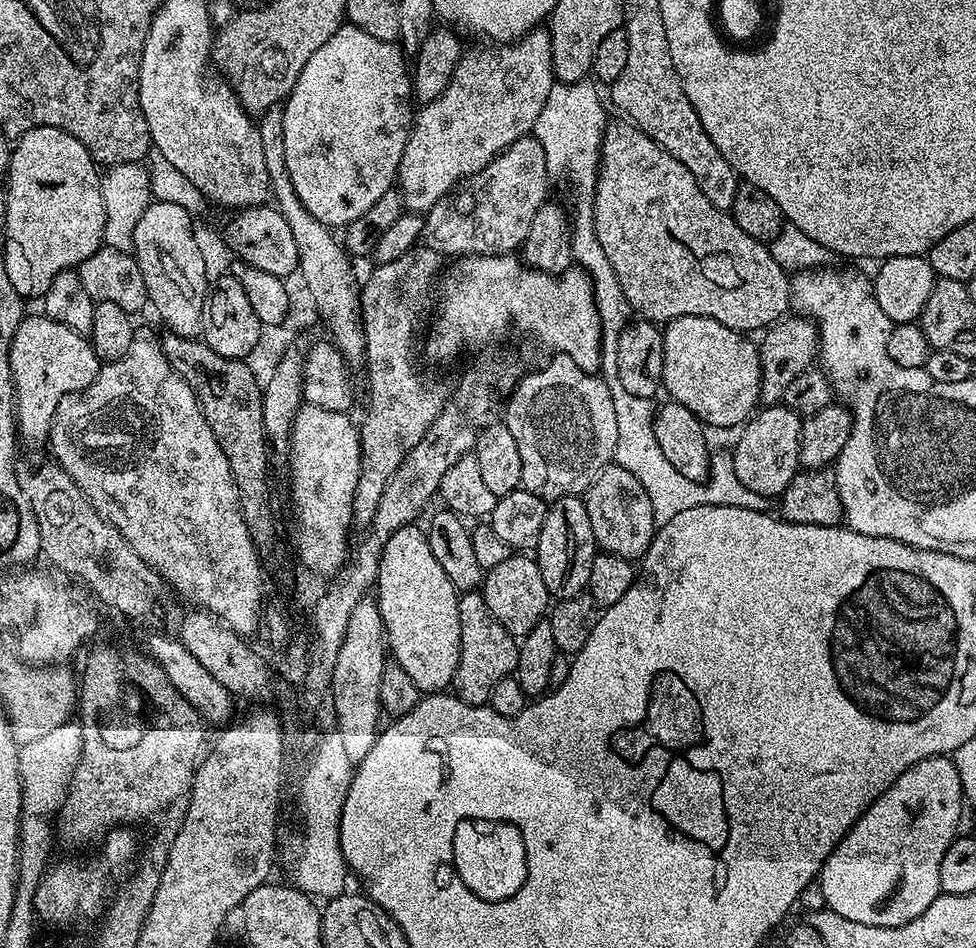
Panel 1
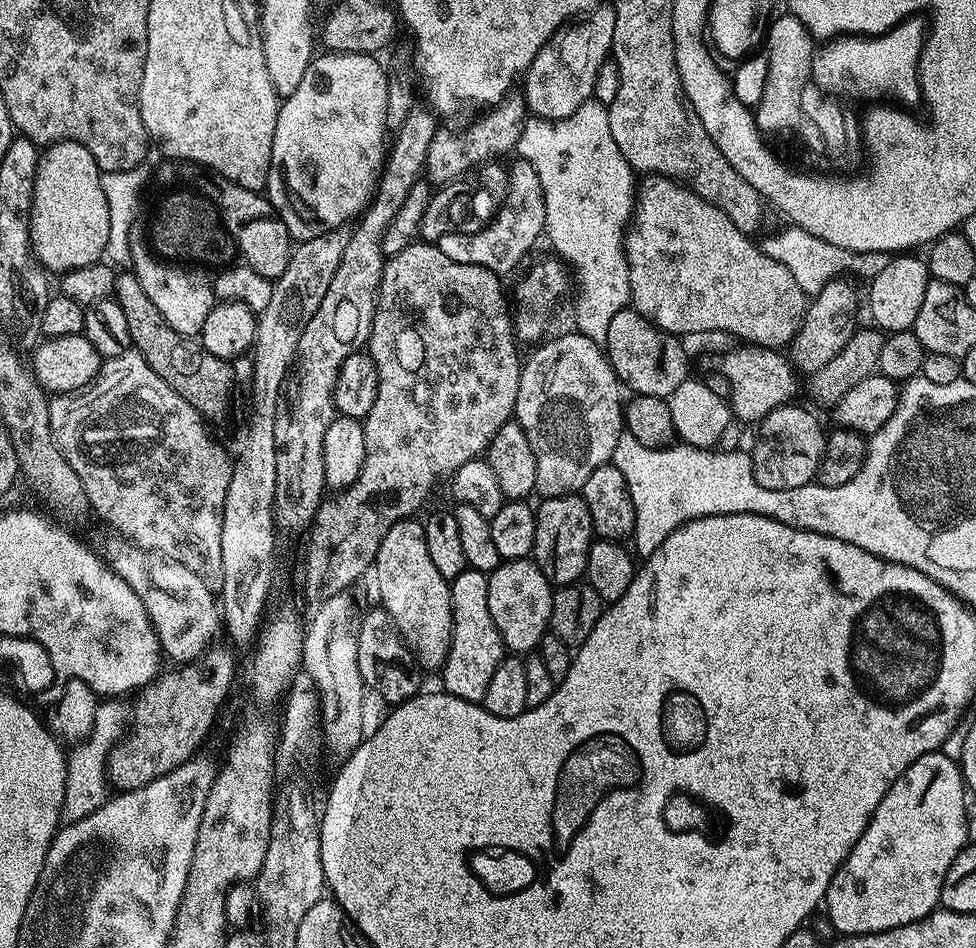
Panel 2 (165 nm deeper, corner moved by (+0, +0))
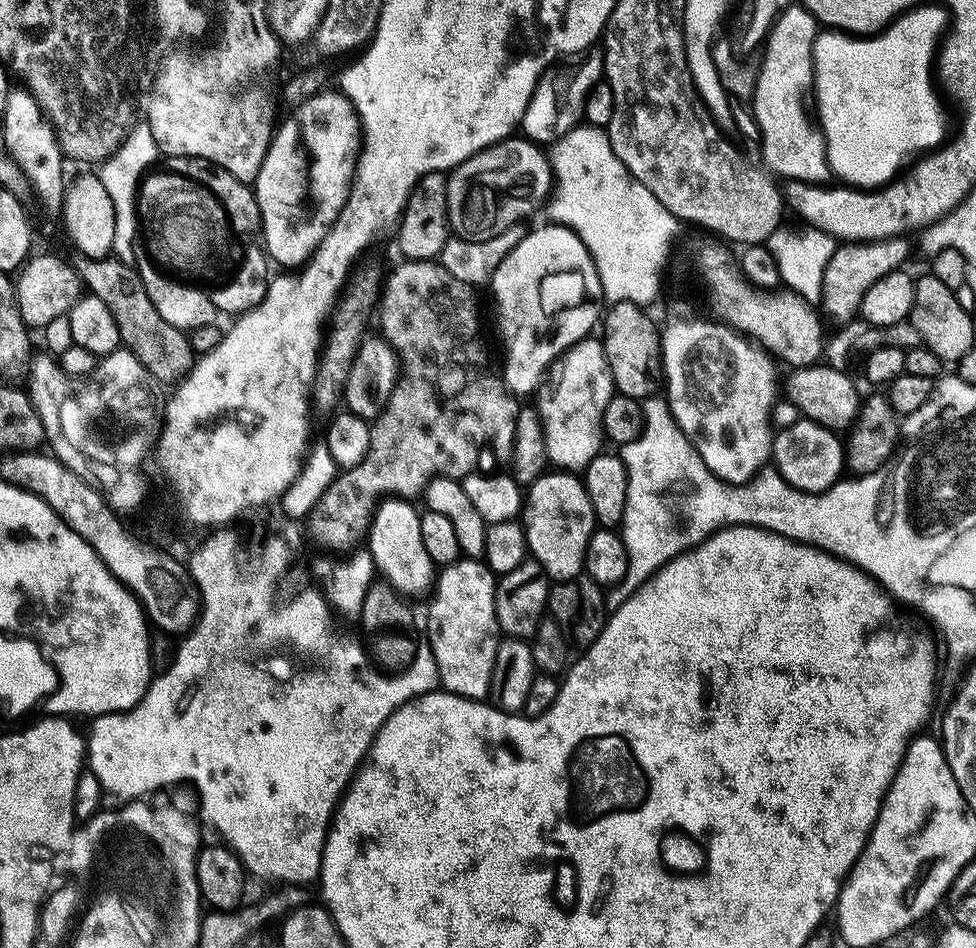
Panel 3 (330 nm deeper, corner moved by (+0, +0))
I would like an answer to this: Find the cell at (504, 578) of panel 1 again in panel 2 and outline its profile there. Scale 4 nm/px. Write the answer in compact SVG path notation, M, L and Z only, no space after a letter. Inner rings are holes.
M532 558L505 560L493 572L487 573L487 577L486 602L505 649L512 654L535 653L552 622L553 584Z

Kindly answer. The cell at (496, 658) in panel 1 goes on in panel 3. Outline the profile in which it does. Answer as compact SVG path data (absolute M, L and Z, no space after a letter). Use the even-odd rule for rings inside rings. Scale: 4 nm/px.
M461 558L443 565L434 580L436 597L428 604L428 636L426 643L432 647L436 659L436 673L440 676L439 687L467 700L481 702L489 699L491 674L494 673L495 655L502 639L500 623L496 617L494 598L497 577L488 565L476 558Z

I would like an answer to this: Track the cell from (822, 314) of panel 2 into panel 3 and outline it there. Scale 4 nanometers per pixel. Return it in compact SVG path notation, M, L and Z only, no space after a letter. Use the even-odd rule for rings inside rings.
M887 236L884 240L861 240L859 242L841 243L833 252L833 256L825 266L822 278L821 296L822 308L825 313L840 320L851 321L860 311L860 302L866 290L878 282L886 274L895 272L905 267L908 260L908 244L905 237Z

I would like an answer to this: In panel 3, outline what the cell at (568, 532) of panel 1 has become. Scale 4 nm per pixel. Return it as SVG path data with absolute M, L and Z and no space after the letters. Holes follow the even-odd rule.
M548 470L533 484L527 485L522 500L522 523L531 559L540 563L549 581L573 580L584 572L586 542L590 542L590 534L596 531L598 525L594 506L590 506L590 494L586 494L586 486L579 475L567 470Z

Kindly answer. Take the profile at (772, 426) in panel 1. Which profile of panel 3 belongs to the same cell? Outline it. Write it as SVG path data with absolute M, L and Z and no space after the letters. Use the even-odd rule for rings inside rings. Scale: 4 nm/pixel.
M796 418L793 424L775 433L771 463L790 486L803 492L825 492L836 485L843 473L840 471L846 468L846 448L840 439L837 433L823 428L821 424Z

